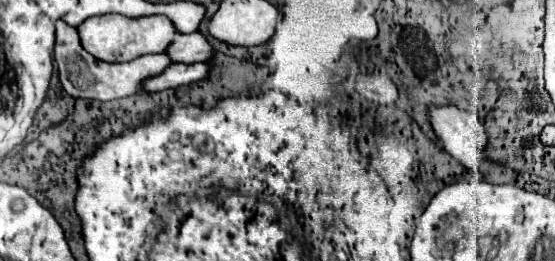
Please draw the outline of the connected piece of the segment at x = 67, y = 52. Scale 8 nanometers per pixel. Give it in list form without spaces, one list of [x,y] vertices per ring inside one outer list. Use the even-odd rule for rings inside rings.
[[[56,21],[56,43],[54,43],[54,65],[58,73],[60,87],[64,93],[70,97],[78,99],[100,99],[100,101],[110,101],[110,99],[122,99],[130,97],[136,93],[142,93],[142,81],[146,77],[158,75],[170,65],[170,59],[162,53],[158,55],[144,55],[140,59],[128,61],[128,63],[104,63],[94,59],[90,53],[86,53],[80,45],[80,39],[76,35],[76,27],[66,25],[64,21]]]

